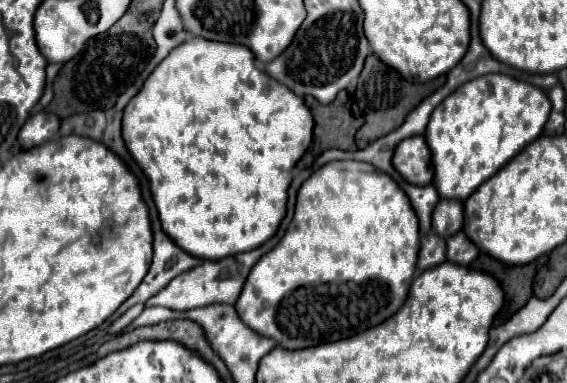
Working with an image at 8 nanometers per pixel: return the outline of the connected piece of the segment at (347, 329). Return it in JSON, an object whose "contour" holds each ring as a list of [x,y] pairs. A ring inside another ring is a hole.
{"contour":[[[332,161],[324,167],[320,167],[316,173],[312,173],[300,187],[298,191],[298,199],[296,199],[296,211],[294,211],[294,219],[284,235],[284,239],[270,251],[266,253],[260,263],[256,265],[256,269],[252,269],[252,275],[248,275],[248,285],[244,285],[244,291],[236,303],[236,309],[240,313],[240,319],[254,331],[268,335],[272,339],[278,341],[278,345],[286,347],[286,349],[302,349],[302,347],[310,347],[316,343],[330,343],[330,341],[338,341],[338,339],[346,339],[356,335],[362,329],[374,327],[378,323],[382,323],[384,319],[388,319],[390,315],[394,315],[402,303],[408,297],[412,279],[416,275],[416,261],[418,261],[418,251],[420,251],[420,229],[418,229],[418,217],[416,211],[410,205],[408,195],[400,189],[400,185],[388,177],[384,171],[376,169],[370,163],[362,163],[362,161]]]}

